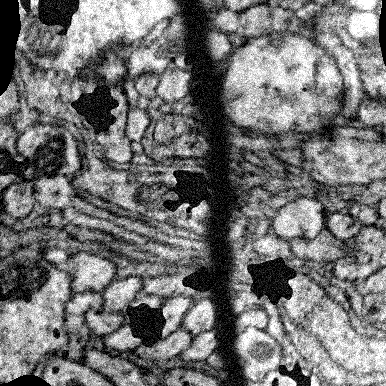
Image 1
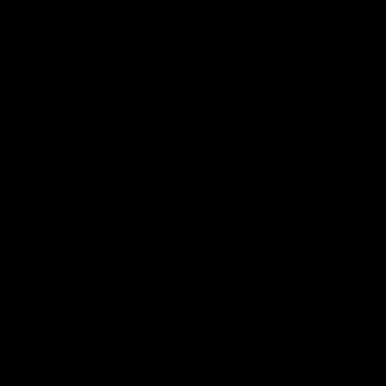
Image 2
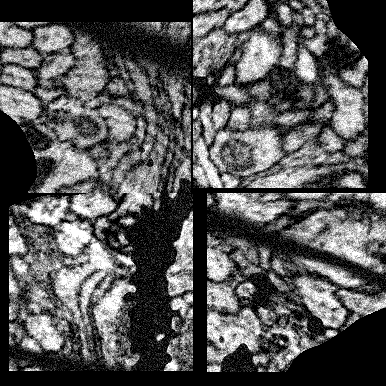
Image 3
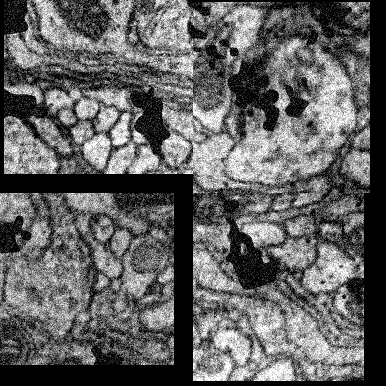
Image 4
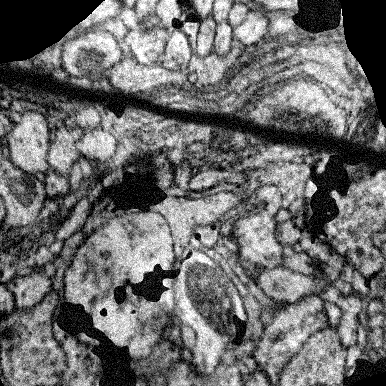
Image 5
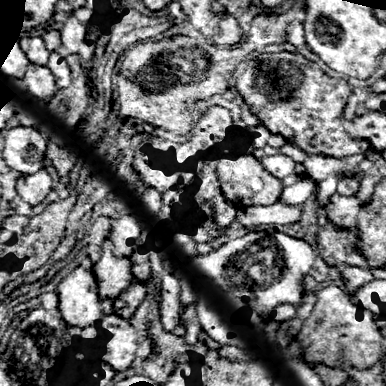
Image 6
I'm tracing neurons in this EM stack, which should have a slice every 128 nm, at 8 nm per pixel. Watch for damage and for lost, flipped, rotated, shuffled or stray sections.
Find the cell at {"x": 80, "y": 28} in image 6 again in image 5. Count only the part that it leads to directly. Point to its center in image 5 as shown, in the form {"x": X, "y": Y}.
{"x": 250, "y": 30}

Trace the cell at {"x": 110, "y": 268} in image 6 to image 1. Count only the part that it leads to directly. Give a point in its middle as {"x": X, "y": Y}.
{"x": 326, "y": 249}

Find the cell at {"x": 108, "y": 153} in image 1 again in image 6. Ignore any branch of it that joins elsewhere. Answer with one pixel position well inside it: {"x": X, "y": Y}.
{"x": 293, "y": 100}

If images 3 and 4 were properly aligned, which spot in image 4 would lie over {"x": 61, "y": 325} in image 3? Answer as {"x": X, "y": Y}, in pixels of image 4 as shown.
{"x": 60, "y": 72}

